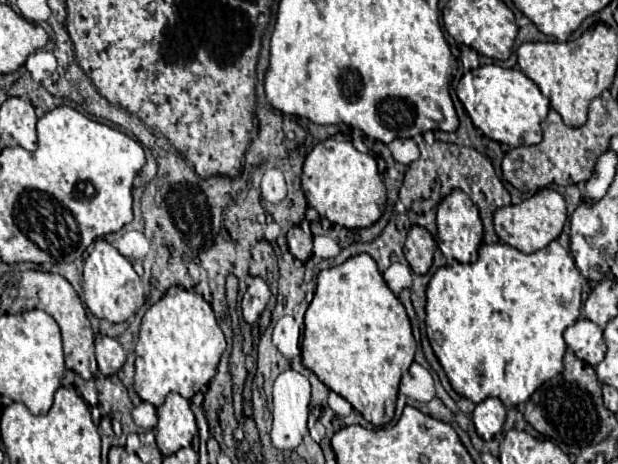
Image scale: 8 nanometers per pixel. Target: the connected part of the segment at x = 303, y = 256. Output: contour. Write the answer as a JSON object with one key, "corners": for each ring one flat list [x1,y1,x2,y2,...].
{"corners":[[292,226,288,230,288,250,300,262,306,262,312,256,312,236,304,234,300,226]]}

